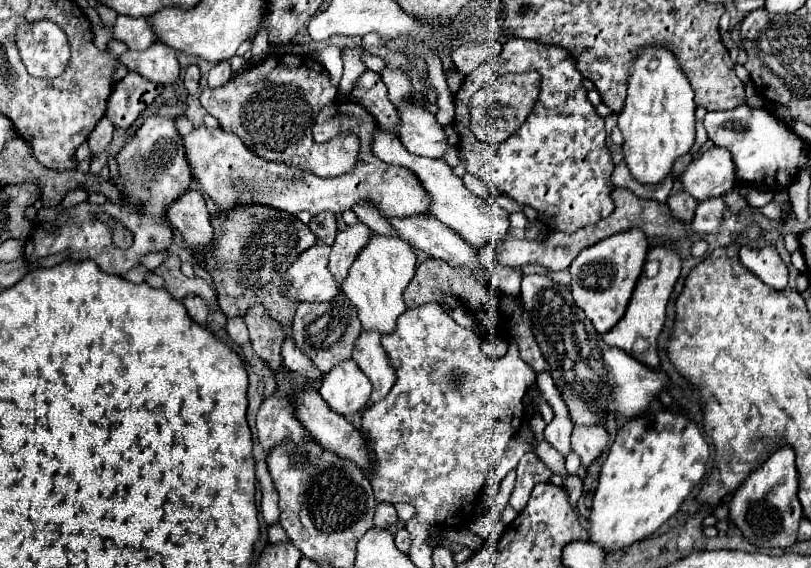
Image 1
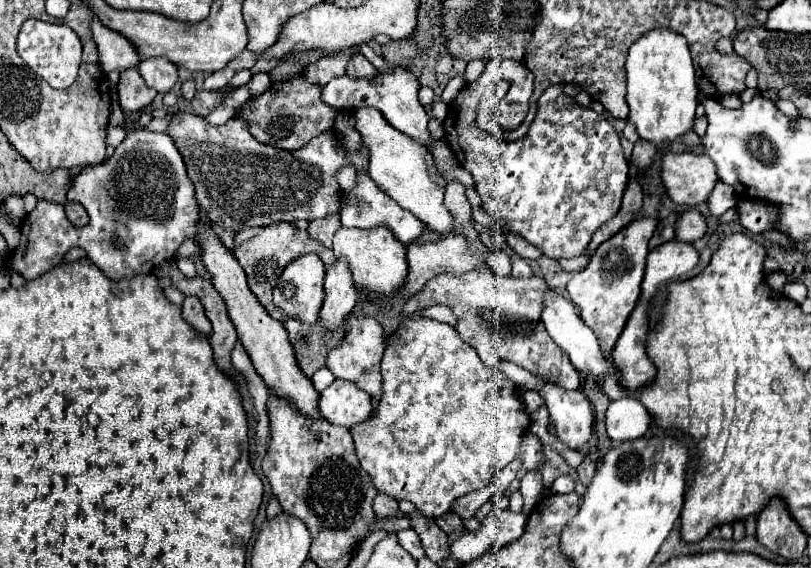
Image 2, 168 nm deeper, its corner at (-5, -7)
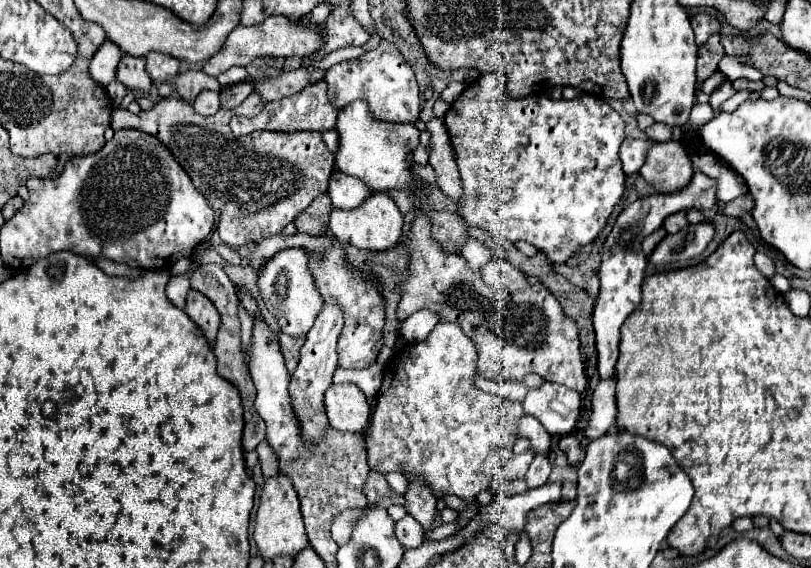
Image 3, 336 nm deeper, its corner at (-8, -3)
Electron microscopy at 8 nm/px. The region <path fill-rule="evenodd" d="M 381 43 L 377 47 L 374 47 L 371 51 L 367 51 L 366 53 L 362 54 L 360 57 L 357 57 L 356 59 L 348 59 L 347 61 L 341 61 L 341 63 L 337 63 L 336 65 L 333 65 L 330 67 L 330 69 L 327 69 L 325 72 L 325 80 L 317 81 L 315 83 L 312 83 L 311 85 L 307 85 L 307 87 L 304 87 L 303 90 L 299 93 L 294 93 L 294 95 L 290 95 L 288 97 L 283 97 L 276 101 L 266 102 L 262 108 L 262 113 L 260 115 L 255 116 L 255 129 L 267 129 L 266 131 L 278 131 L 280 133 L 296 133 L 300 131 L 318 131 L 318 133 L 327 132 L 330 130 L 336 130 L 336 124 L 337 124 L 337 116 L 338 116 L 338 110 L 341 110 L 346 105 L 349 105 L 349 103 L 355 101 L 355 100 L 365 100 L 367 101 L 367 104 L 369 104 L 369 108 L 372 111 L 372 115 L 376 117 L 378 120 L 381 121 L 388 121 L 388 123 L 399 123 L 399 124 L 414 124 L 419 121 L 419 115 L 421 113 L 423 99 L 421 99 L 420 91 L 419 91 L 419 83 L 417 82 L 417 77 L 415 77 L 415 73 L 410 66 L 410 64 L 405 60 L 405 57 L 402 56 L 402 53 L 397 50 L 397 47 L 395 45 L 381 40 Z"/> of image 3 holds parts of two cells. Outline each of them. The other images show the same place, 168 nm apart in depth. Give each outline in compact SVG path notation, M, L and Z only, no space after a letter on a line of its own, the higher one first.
M384 40L380 42L377 47L374 47L371 51L367 51L360 57L341 61L341 63L339 62L326 70L324 81L328 85L327 97L329 98L329 102L337 110L341 110L346 105L349 105L349 103L362 99L367 101L372 115L378 120L399 124L417 123L423 104L423 99L419 97L420 91L417 77L415 77L412 67L405 60L405 57L402 56L402 53L397 50L395 45Z
M321 80L307 85L299 93L283 97L276 101L266 102L262 113L255 116L255 129L296 133L300 131L318 131L318 133L336 130L338 110L331 105L327 97L328 85Z

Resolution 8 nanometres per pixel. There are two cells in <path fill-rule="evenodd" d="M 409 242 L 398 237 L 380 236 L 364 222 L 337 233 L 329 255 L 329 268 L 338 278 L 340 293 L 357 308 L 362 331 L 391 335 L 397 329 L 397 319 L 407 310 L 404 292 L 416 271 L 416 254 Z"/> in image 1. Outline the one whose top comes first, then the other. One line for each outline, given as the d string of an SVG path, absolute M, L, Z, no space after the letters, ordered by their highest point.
M360 221L337 233L329 255L329 268L338 278L338 285L342 285L357 255L372 241L373 234L371 227Z
M374 233L372 241L357 255L340 293L357 308L362 331L378 333L381 337L391 335L397 329L397 319L407 310L404 292L416 271L416 254L409 242L398 237L380 236Z

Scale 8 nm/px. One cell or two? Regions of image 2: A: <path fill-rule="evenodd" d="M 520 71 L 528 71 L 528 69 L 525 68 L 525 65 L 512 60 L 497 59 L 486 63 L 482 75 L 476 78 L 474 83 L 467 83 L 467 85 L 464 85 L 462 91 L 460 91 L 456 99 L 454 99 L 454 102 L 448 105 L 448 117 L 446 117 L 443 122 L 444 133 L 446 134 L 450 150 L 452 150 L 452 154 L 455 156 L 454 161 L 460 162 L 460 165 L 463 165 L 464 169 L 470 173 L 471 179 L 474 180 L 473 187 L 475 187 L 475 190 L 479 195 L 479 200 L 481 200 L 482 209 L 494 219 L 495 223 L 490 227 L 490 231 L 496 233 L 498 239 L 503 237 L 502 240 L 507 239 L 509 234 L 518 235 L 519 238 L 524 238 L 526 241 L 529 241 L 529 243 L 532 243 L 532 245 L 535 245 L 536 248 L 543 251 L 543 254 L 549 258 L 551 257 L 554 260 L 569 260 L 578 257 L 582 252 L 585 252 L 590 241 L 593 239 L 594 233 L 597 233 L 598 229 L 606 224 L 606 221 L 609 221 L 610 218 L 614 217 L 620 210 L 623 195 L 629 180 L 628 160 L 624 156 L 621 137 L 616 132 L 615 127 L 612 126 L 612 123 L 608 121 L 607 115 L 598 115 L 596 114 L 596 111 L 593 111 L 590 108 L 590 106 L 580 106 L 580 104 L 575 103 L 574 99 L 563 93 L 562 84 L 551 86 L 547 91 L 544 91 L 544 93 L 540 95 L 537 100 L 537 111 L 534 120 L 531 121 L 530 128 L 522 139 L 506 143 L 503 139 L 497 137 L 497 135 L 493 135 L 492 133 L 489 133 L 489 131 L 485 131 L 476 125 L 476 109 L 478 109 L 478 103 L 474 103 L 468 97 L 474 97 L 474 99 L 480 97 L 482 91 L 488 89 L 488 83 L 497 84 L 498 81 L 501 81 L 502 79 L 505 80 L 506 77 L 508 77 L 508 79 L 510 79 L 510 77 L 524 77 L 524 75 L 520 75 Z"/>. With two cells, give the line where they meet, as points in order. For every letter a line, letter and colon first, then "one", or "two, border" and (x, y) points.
A: one

